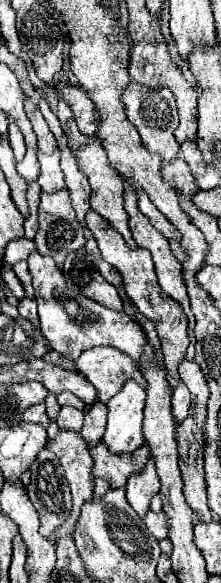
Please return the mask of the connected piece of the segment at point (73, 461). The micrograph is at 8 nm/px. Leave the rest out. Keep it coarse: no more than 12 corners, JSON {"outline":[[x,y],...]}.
{"outline":[[61,431],[57,453],[73,493],[69,519],[49,539],[73,535],[81,505],[93,501],[93,459],[79,433]]}

